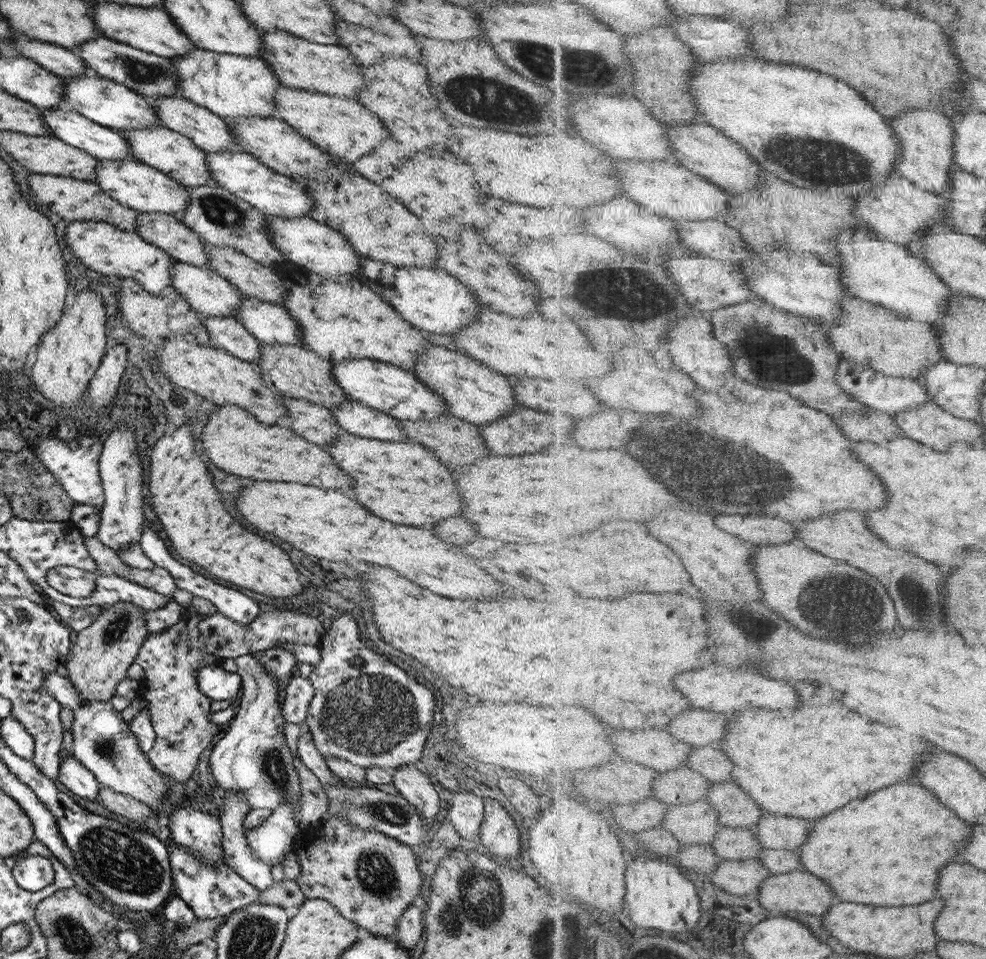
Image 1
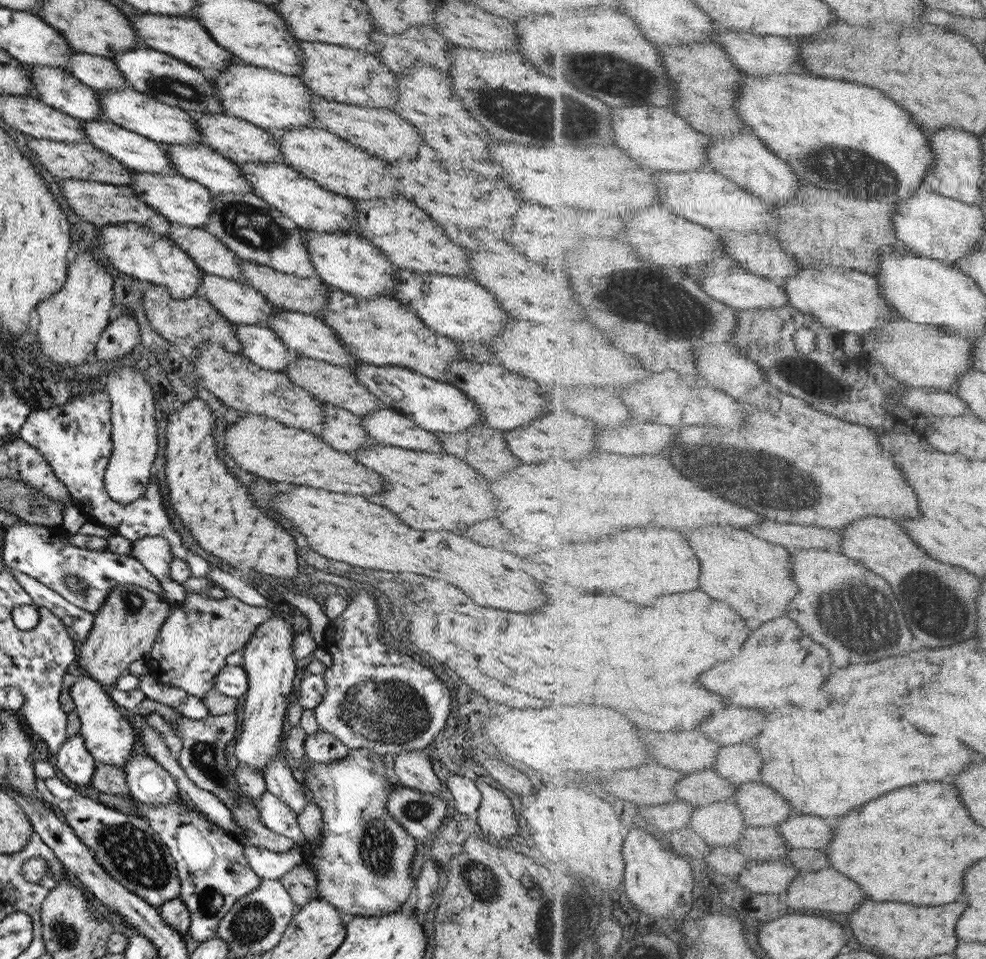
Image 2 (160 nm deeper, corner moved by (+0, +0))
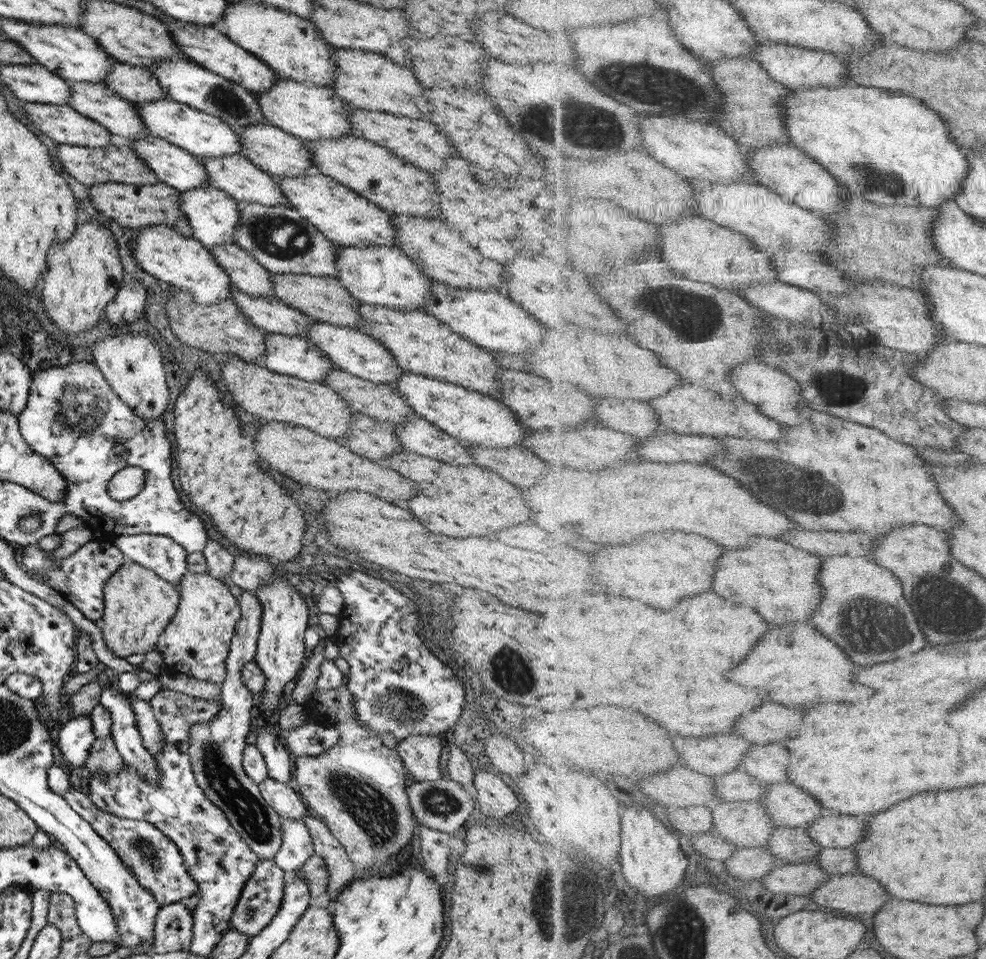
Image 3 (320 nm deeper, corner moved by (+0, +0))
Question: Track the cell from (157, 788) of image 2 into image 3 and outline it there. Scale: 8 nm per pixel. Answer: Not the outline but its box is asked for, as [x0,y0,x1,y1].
[99,684,156,783]

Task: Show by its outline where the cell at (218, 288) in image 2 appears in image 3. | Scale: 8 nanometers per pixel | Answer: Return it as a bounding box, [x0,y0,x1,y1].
[229,285,314,337]

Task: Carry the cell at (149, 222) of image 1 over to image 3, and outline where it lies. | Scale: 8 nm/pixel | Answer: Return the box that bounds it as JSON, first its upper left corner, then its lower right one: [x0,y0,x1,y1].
[207,243,273,296]

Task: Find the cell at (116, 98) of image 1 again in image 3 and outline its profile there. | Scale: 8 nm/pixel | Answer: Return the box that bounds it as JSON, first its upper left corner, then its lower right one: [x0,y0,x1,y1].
[133,98,240,158]

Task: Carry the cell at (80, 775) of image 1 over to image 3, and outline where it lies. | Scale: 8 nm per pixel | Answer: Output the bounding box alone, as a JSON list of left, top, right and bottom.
[54,715,94,766]

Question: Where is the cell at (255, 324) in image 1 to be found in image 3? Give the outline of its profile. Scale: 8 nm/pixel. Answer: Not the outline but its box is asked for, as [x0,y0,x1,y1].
[304,321,404,385]

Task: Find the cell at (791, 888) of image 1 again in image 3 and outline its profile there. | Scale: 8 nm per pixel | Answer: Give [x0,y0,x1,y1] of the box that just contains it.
[807,873,891,916]

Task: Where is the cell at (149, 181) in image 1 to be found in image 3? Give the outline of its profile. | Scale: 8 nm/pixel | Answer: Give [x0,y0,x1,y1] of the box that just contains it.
[178,185,240,248]

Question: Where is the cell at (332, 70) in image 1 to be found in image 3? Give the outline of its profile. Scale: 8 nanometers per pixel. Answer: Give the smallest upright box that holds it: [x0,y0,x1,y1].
[331,48,429,119]

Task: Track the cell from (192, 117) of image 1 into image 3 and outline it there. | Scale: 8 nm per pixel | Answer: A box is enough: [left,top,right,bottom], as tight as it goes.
[239,123,312,177]

